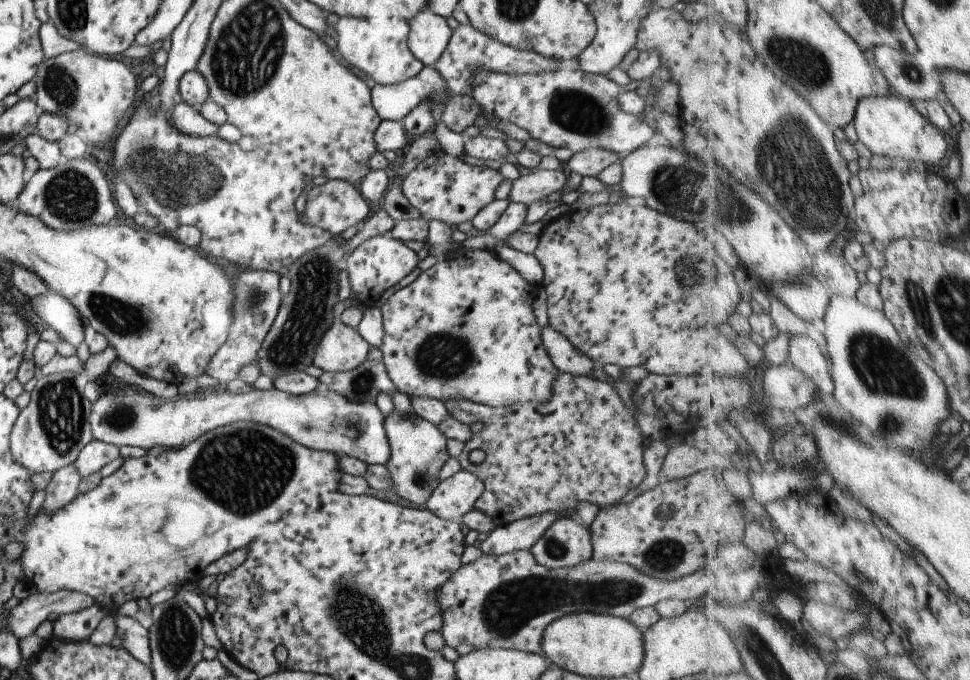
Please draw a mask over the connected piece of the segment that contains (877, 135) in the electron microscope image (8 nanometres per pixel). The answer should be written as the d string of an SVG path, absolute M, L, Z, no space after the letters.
M888 94L862 99L858 105L855 128L860 140L873 154L889 156L897 162L902 158L909 164L920 160L927 168L940 169L950 152L944 131L926 117L915 102L901 96Z

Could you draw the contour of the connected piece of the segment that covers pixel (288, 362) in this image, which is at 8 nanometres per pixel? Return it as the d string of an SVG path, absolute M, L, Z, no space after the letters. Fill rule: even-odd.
M384 208L378 210L374 216L367 218L359 227L357 234L344 241L339 238L331 238L322 246L302 254L300 259L294 260L289 267L288 278L292 283L290 292L282 298L278 316L272 324L262 347L258 350L256 361L257 373L270 377L272 380L288 374L288 372L305 371L313 365L314 352L317 344L322 340L324 332L335 322L334 306L339 301L338 278L340 272L345 269L345 260L352 252L361 246L366 240L381 234L390 234L396 220L393 220L384 212Z

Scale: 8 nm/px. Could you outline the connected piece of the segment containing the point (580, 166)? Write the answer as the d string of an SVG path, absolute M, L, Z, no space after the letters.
M596 148L574 153L572 158L568 160L567 166L570 173L578 173L582 178L586 176L598 178L600 172L603 172L610 164L617 162L620 158L622 157L616 152Z

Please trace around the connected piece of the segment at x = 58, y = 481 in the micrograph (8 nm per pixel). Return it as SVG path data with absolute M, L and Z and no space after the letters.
M74 463L55 471L52 480L45 489L46 496L40 510L52 514L66 504L70 504L79 494L79 483L82 476L78 474Z

